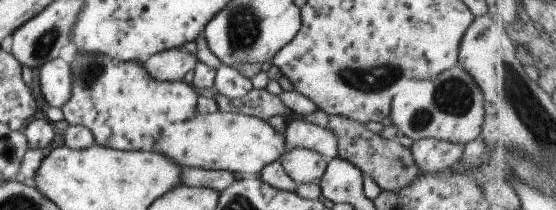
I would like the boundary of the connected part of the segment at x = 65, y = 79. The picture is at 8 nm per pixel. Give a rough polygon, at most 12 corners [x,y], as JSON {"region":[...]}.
{"region":[[52,58],[38,68],[44,101],[62,107],[71,96],[71,67]]}

